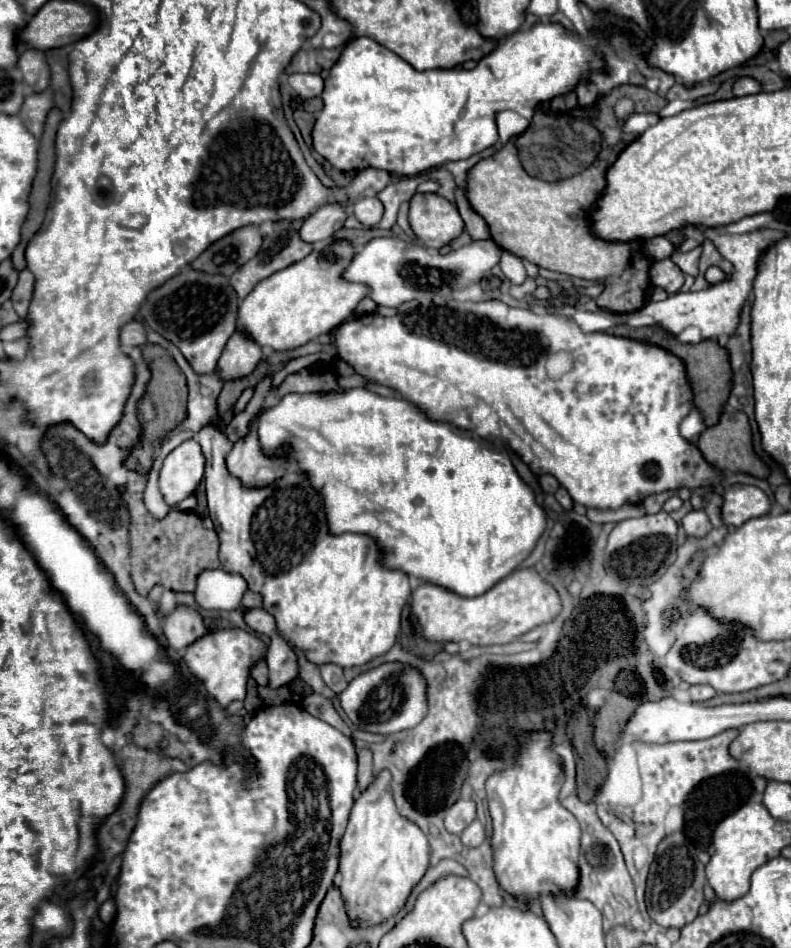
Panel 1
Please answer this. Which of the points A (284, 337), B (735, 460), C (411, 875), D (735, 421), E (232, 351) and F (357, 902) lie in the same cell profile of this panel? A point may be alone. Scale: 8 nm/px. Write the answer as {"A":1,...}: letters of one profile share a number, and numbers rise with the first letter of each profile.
{"A":1,"B":2,"C":3,"D":2,"E":4,"F":3}

